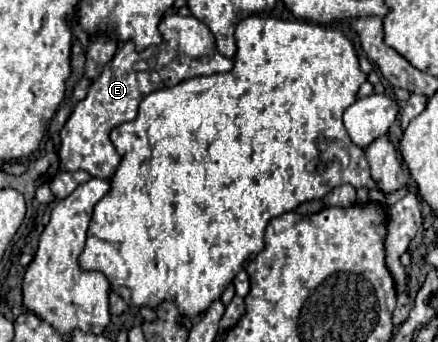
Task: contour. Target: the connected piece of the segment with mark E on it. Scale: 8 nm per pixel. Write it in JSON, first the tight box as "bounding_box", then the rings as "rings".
{"bounding_box":[58,16,234,180],"rings":[[[168,16],[160,22],[160,32],[164,38],[162,44],[150,46],[144,52],[136,52],[132,42],[120,44],[114,58],[104,66],[100,78],[92,82],[86,98],[76,104],[72,116],[60,132],[62,146],[58,150],[58,156],[60,168],[64,172],[84,170],[94,178],[110,180],[120,164],[120,156],[110,142],[110,130],[122,122],[134,120],[138,114],[138,104],[144,96],[154,90],[176,86],[182,80],[194,76],[228,72],[234,66],[230,58],[224,58],[216,50],[212,32],[194,16]]]}

